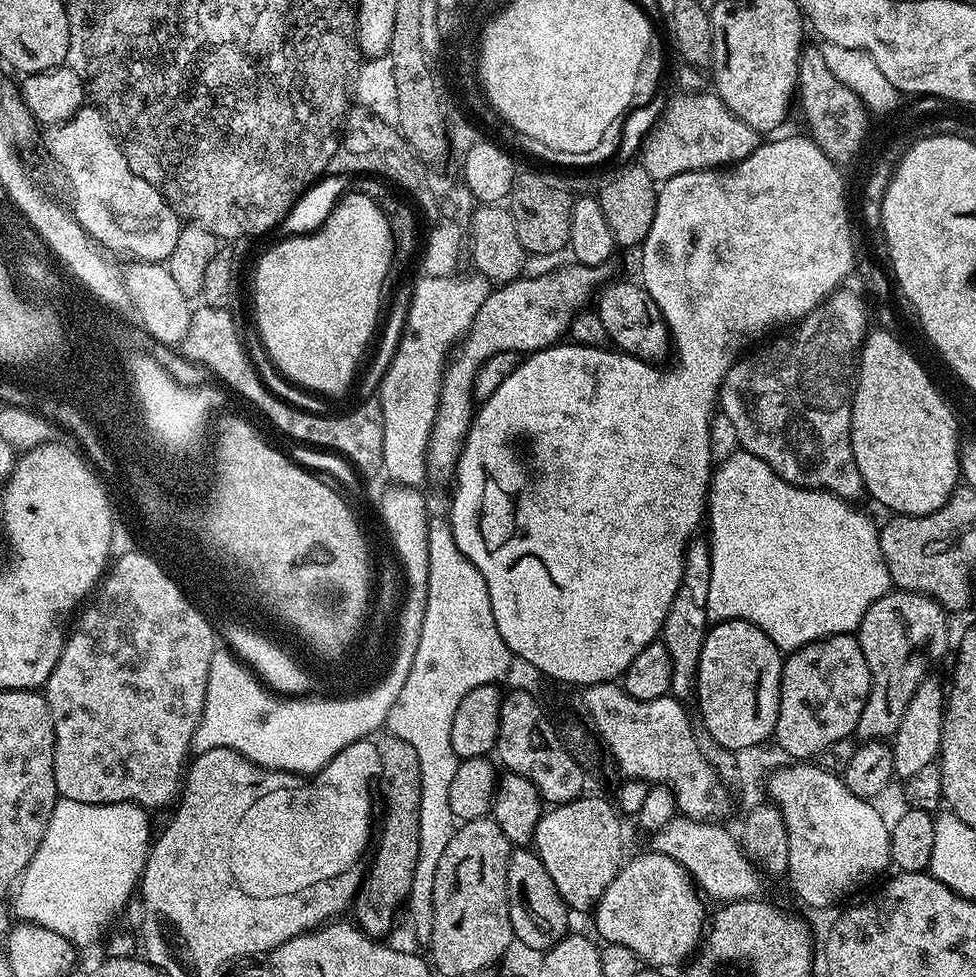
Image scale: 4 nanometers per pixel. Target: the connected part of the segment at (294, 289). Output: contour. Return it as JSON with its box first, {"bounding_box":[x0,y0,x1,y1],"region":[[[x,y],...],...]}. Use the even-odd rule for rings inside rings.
{"bounding_box":[252,202,393,392],"region":[[[360,202],[360,205],[353,210],[349,216],[339,216],[333,214],[326,218],[325,222],[316,232],[308,235],[289,235],[284,238],[281,244],[276,244],[260,261],[256,264],[256,277],[252,280],[252,304],[256,307],[256,328],[260,331],[260,340],[264,343],[266,351],[272,355],[272,360],[293,380],[296,384],[301,384],[304,388],[313,388],[316,392],[344,392],[348,388],[348,383],[352,380],[352,375],[356,372],[356,367],[360,364],[360,355],[364,352],[364,347],[368,344],[368,339],[372,336],[372,331],[376,328],[376,315],[380,312],[380,291],[384,288],[384,279],[390,275],[392,267],[393,253],[372,252],[375,248],[380,248],[385,243],[391,241],[391,230],[388,229],[388,219],[380,212],[380,209],[368,202]]]}

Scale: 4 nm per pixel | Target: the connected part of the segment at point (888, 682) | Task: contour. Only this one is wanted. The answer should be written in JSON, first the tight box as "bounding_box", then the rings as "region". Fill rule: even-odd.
{"bounding_box":[855,590,949,741],"region":[[[889,590],[866,610],[858,639],[862,654],[866,654],[866,666],[870,666],[872,685],[855,731],[861,741],[887,741],[896,735],[914,690],[929,675],[932,660],[940,660],[948,652],[948,619],[949,613],[937,600],[903,590]]]}

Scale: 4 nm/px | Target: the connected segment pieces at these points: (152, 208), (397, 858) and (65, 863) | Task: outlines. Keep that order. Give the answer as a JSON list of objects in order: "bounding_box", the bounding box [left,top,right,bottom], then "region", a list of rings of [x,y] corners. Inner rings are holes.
[{"bounding_box":[44,106,182,262],"region":[[[95,106],[79,108],[69,120],[45,132],[44,148],[60,163],[72,191],[70,211],[93,240],[109,253],[121,252],[136,262],[167,261],[182,221],[157,188],[130,170],[103,112]]]},{"bounding_box":[354,734,422,938],"region":[[[380,734],[375,737],[375,744],[380,759],[380,769],[378,782],[380,780],[380,792],[384,795],[384,825],[380,828],[374,840],[374,850],[371,853],[370,863],[363,873],[363,883],[354,899],[356,906],[355,923],[367,936],[373,938],[384,938],[388,931],[396,924],[396,915],[401,915],[402,905],[407,901],[410,894],[410,886],[414,882],[414,870],[418,866],[418,838],[420,837],[420,825],[418,816],[420,815],[420,799],[422,790],[420,789],[420,771],[418,770],[418,754],[414,754],[414,746],[410,742],[402,742],[402,738],[391,734]]]},{"bounding_box":[10,799,150,946],"region":[[[57,799],[46,834],[15,889],[10,904],[15,919],[62,934],[62,938],[77,946],[92,944],[100,935],[103,937],[113,927],[112,919],[127,909],[128,900],[137,891],[144,874],[144,864],[150,851],[148,816],[149,813],[139,804],[83,804]]]}]

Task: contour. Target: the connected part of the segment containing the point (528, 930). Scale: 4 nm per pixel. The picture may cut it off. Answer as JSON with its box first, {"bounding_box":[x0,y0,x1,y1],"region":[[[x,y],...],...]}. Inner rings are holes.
{"bounding_box":[506,846,570,952],"region":[[[516,846],[509,851],[506,890],[508,891],[508,921],[515,939],[526,942],[526,946],[534,946],[534,950],[544,952],[554,947],[569,931],[570,909],[558,894],[558,886],[554,886],[554,878],[546,874],[546,866],[542,866],[540,857],[531,847]]]}

